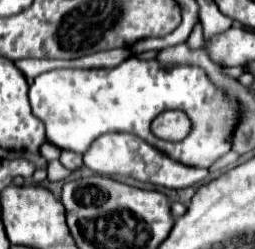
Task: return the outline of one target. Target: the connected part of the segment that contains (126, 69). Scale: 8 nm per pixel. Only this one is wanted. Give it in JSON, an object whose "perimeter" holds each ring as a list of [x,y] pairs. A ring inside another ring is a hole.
{"perimeter":[[[129,57],[121,65],[113,69],[53,69],[43,75],[39,75],[29,87],[29,102],[33,107],[33,113],[45,123],[47,127],[47,139],[57,145],[59,149],[69,149],[75,153],[83,153],[89,149],[89,145],[105,133],[133,133],[141,139],[145,139],[149,145],[157,147],[159,151],[165,151],[171,159],[177,159],[179,163],[185,163],[189,167],[211,167],[219,157],[223,157],[231,149],[231,131],[235,127],[235,105],[227,99],[223,91],[219,91],[205,71],[201,67],[187,67],[179,65],[171,71],[165,71],[155,59],[141,61],[137,57]],[[167,109],[179,109],[187,113],[187,117],[193,123],[191,133],[181,143],[167,143],[157,139],[151,133],[151,121],[167,111]]]}

